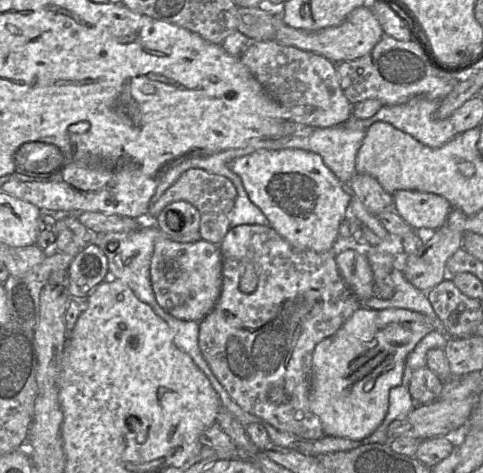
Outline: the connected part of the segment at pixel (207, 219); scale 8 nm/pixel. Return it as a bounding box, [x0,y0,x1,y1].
[147,168,237,245]

